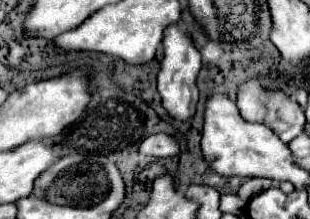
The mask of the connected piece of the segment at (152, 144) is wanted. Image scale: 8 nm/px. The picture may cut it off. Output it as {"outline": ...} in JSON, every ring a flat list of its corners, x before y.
{"outline":[[157,133,157,135,147,137,139,145,139,153,141,155,151,155,151,157,165,159,165,157,173,157,173,155,179,153,179,143,173,137,165,135,165,133]]}

